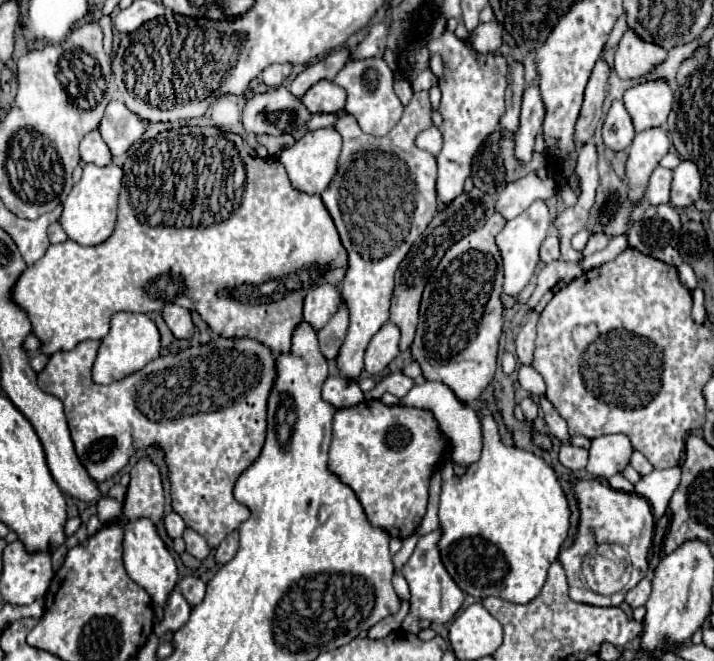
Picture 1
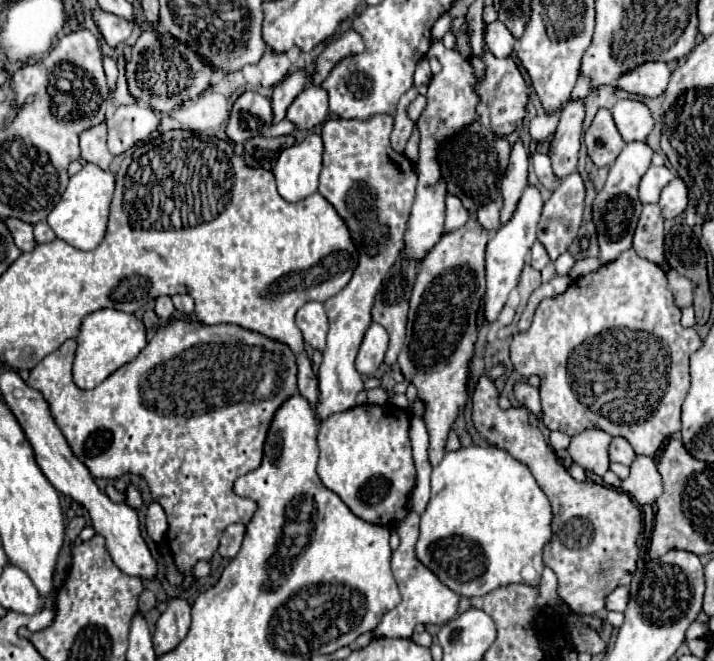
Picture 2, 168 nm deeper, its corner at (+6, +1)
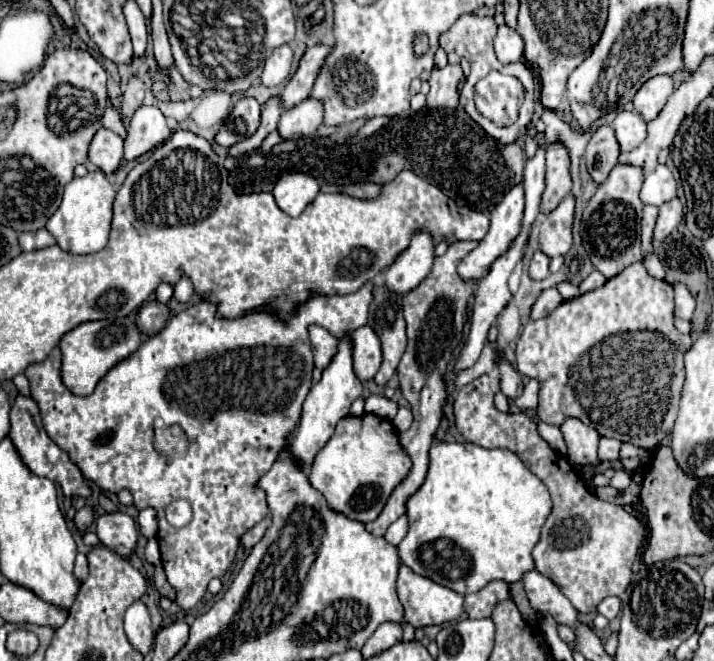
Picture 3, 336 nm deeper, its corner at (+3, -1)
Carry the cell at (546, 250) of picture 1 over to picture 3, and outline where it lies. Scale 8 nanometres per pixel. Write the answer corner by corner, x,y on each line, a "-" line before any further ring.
540,249
532,255
532,261
530,261
530,277
532,279
546,279
550,275
548,271
548,263
550,263
550,257
544,255

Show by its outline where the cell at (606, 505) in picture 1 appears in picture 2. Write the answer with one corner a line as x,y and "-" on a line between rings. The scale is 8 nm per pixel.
479,377
479,381
475,383
473,389
473,427
479,431
479,435
489,443
495,445
499,449
505,449
509,455
513,455
517,461
525,463
533,477
537,479
539,487
545,491
545,495
551,501
553,507
553,521
551,521
551,541
545,545
543,549
543,563
555,571
557,579
559,579
559,597
571,607
571,611
579,613
579,615
593,615
597,611
601,611
605,607
605,597
619,585
629,585
631,577
635,573
635,561
639,557
639,549
637,549
637,537
641,533
641,511
635,507
633,499
623,493
617,491
613,487
605,487
599,483
577,483
569,471
557,463
557,455
555,451
549,447
549,443
545,441
543,433
533,427
529,423
529,413
525,407
517,407
517,409
507,409
503,411
499,407
499,391
495,387
495,383
489,377

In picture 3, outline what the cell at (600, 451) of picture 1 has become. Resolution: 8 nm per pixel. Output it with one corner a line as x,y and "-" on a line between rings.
566,419
560,427
560,431
564,433
566,445
568,445
568,453
566,459
570,465
580,467
580,465
590,465
594,467
598,463
598,443
600,443
600,433
584,423
580,423
578,419

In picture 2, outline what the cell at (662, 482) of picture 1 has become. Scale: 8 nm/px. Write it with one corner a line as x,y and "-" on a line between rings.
635,455
631,465
631,475
625,481
621,481
619,489
631,495
639,505
655,503
657,497
663,493
661,475
657,471
655,461
645,455

